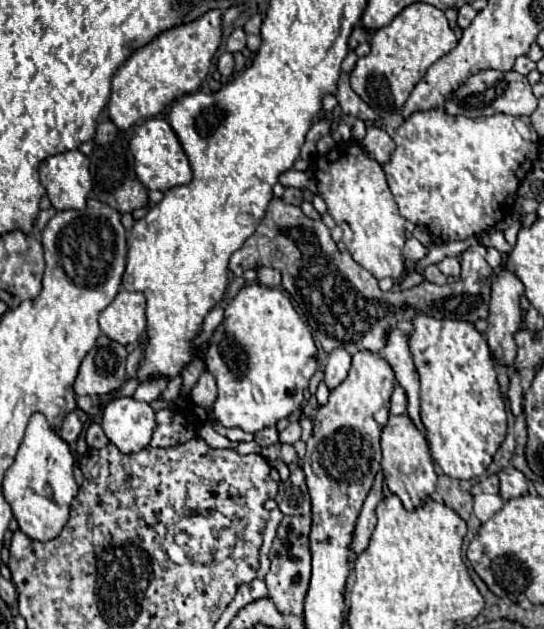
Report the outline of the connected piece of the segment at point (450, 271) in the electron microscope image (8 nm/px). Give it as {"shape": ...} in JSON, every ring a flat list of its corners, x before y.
{"shape":[[444,258,442,262,438,262,438,268,446,276,460,276,460,260,458,258]]}

